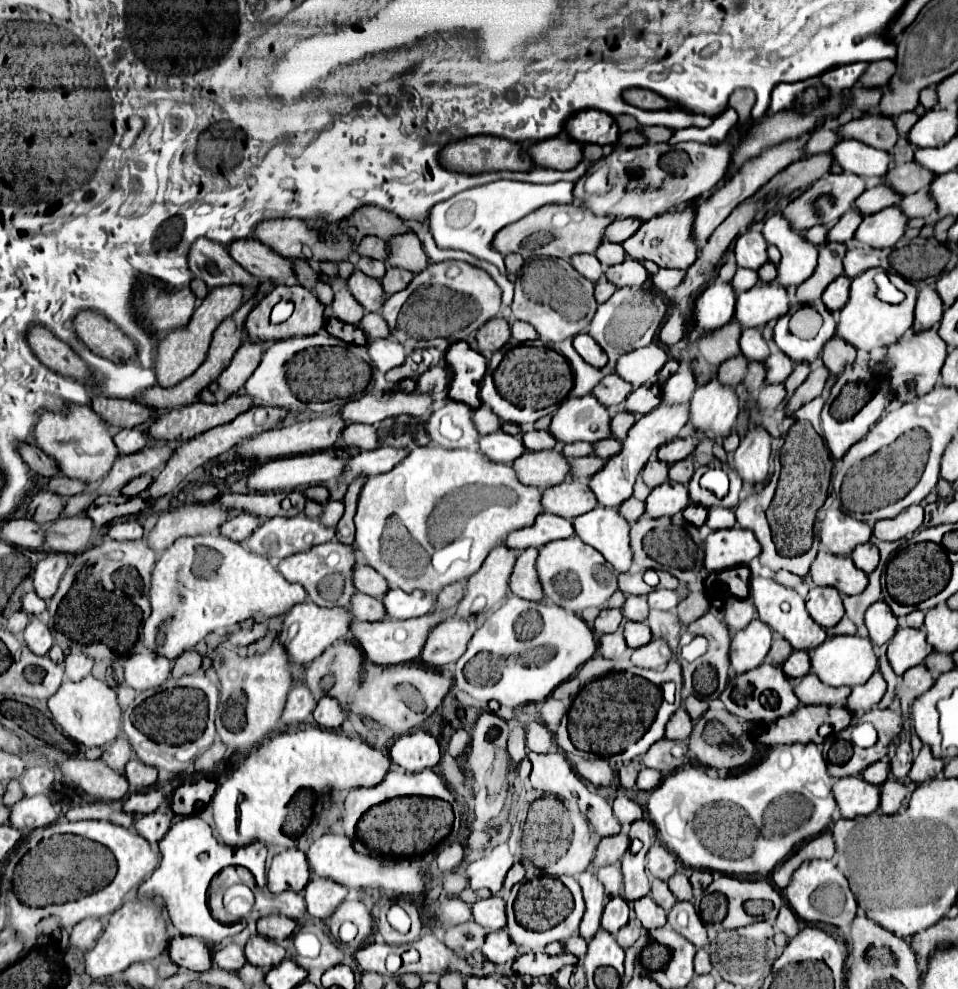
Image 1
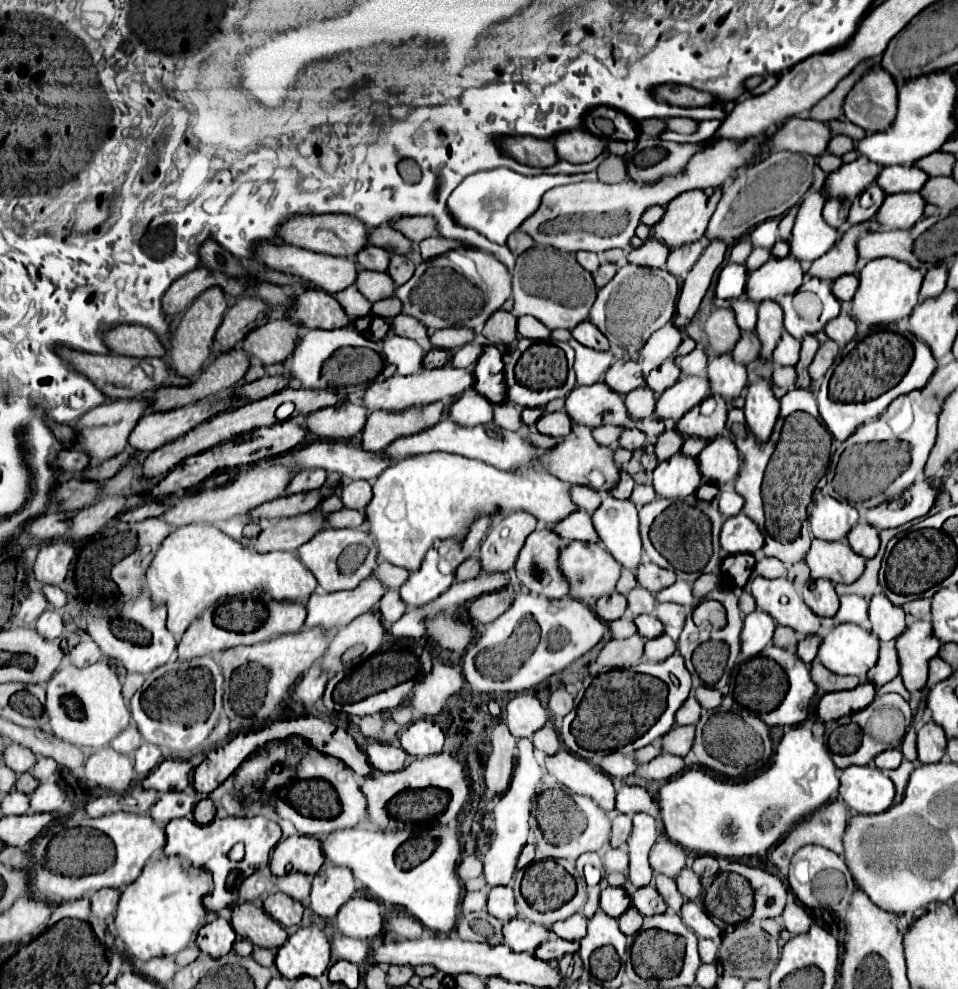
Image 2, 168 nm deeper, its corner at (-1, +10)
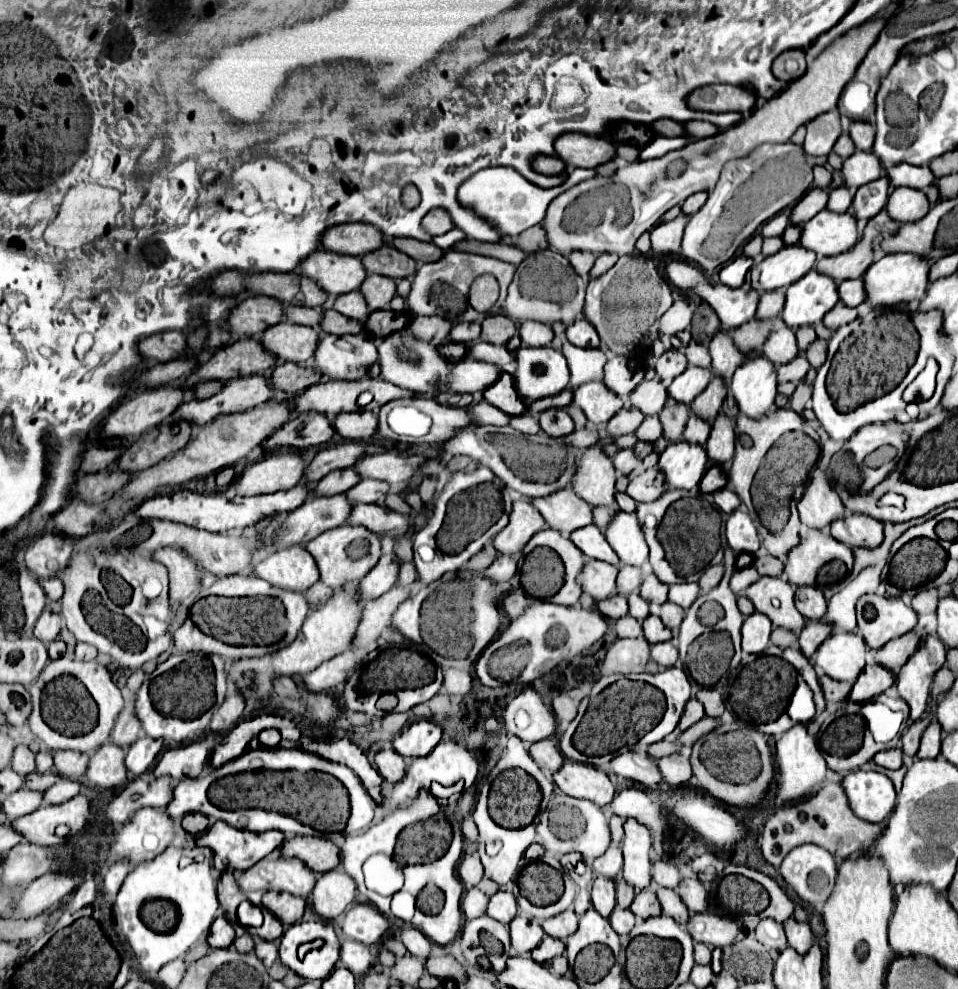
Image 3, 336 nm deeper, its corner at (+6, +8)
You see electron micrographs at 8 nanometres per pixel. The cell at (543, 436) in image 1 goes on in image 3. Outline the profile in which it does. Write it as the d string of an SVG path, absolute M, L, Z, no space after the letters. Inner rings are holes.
M548 409L540 415L540 427L546 435L564 437L574 431L574 421L564 409Z

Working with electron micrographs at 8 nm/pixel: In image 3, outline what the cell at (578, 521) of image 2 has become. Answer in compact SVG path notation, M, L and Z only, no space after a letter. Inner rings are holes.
M586 525L586 527L580 527L580 529L572 531L572 533L570 533L570 541L572 541L586 557L592 557L592 559L600 559L600 561L618 565L616 553L608 547L608 543L606 543L606 539L604 539L604 533L602 533L596 525Z

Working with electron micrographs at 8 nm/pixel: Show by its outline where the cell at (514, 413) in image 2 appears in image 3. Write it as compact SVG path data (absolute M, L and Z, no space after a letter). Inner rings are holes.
M524 411L522 415L510 417L510 427L520 433L540 433L538 415L528 415L528 411Z

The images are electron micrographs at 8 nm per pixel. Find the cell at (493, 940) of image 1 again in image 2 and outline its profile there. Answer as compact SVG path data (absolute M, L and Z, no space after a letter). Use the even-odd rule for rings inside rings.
M511 919L503 927L503 935L505 935L505 943L513 951L533 953L541 945L541 941L547 939L549 931L541 929L541 925L535 925L527 919Z

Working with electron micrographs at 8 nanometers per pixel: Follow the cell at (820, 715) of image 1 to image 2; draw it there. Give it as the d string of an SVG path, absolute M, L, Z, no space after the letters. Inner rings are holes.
M861 683L851 691L837 691L837 693L827 693L819 705L817 713L821 721L835 721L839 717L845 717L849 713L865 709L877 693L877 687L873 683Z

